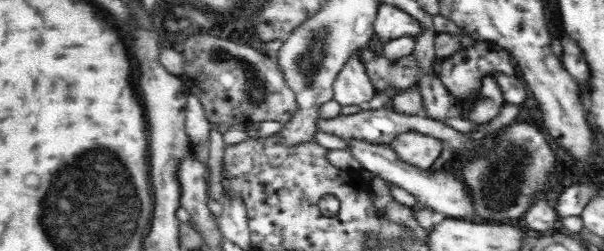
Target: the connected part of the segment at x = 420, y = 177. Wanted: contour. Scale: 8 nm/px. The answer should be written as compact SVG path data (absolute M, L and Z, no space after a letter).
M349 140L349 152L359 162L362 169L370 171L374 175L381 177L389 184L399 185L402 189L409 191L415 196L418 204L421 206L431 206L433 212L440 216L453 216L455 218L466 216L467 219L475 217L476 212L470 201L470 196L464 187L464 184L450 173L440 173L434 170L419 170L413 168L405 162L401 162L398 156L390 149L388 144L369 144L360 140Z

